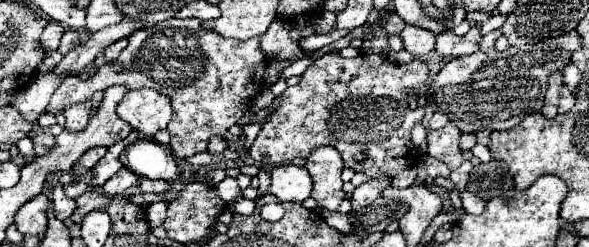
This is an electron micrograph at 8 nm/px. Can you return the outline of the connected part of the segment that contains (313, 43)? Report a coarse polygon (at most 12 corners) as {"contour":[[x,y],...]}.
{"contour":[[334,30],[327,35],[312,34],[298,41],[305,52],[314,52],[346,37],[351,30]]}

